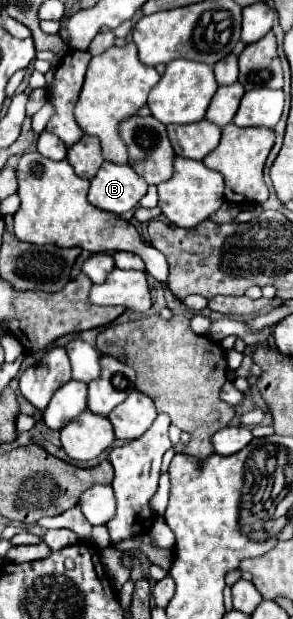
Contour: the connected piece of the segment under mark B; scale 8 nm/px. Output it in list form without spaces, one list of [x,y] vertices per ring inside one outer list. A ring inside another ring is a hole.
[[[104,162],[98,174],[90,180],[88,202],[100,210],[124,214],[132,210],[146,192],[146,180],[138,178],[128,164]]]

